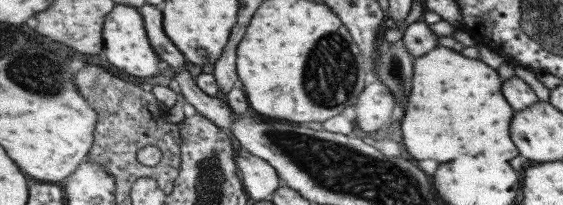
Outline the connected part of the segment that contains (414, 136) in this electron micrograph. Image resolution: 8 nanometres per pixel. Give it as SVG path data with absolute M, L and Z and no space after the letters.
M439 45L435 50L416 59L414 64L415 86L411 92L411 102L407 108L407 116L403 120L405 146L417 160L437 160L449 164L463 156L469 158L485 158L489 162L508 162L519 156L519 148L509 136L511 118L515 110L503 98L501 86L503 80L497 70L487 66L479 58L467 58L460 52Z

